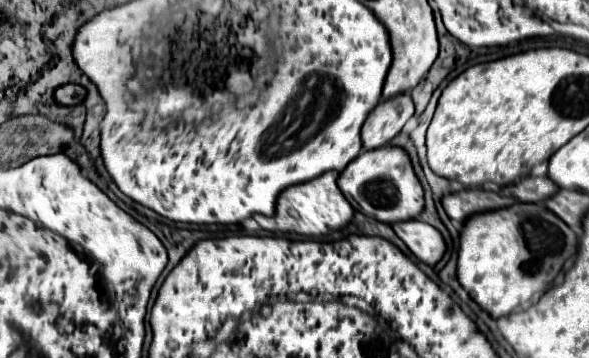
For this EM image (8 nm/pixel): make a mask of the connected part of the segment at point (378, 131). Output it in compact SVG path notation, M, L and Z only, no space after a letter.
M409 92L381 100L369 112L363 124L363 130L361 130L363 148L373 150L373 148L385 146L391 138L395 138L401 132L401 128L411 116L413 116L413 100Z

